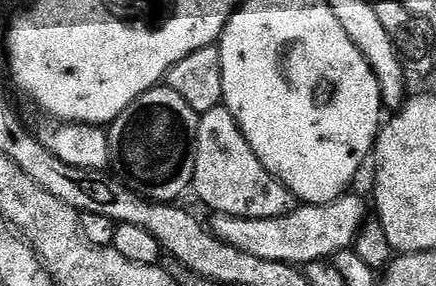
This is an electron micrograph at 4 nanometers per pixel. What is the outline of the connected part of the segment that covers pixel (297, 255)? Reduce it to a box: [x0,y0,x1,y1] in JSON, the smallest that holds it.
[211,194,367,266]

